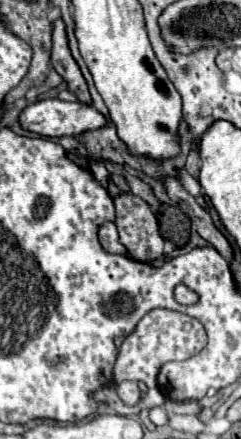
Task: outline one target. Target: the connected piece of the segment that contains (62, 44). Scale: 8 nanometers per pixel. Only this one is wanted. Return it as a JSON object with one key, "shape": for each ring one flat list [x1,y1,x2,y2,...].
{"shape":[[56,16,56,20,52,22,52,66,54,70,66,80,68,90,76,94,76,98,82,104,90,104,90,94,88,94,88,86,86,80,78,68,78,64,74,62,70,48,68,48,68,40,66,40,66,32,64,32,64,22,60,20,60,16]]}

